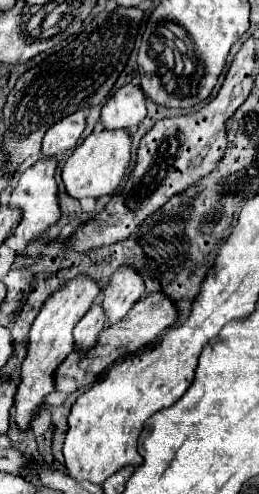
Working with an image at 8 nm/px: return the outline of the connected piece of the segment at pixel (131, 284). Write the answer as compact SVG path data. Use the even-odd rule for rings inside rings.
M123 266L123 270L117 270L111 278L111 286L103 294L103 310L107 316L107 324L117 324L125 318L125 314L131 310L131 306L141 298L145 292L143 280L131 266Z

